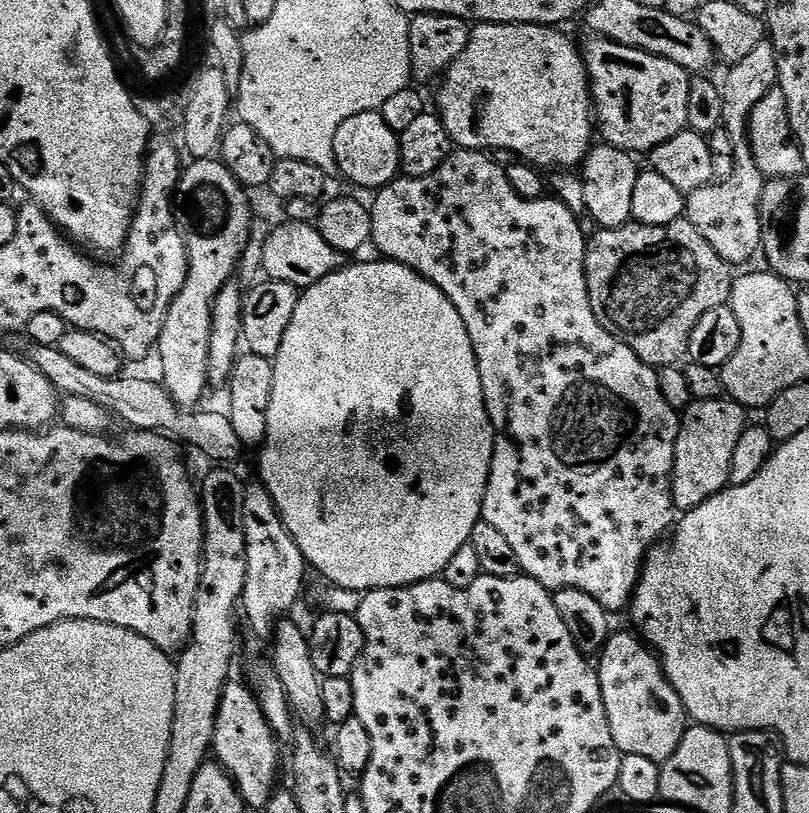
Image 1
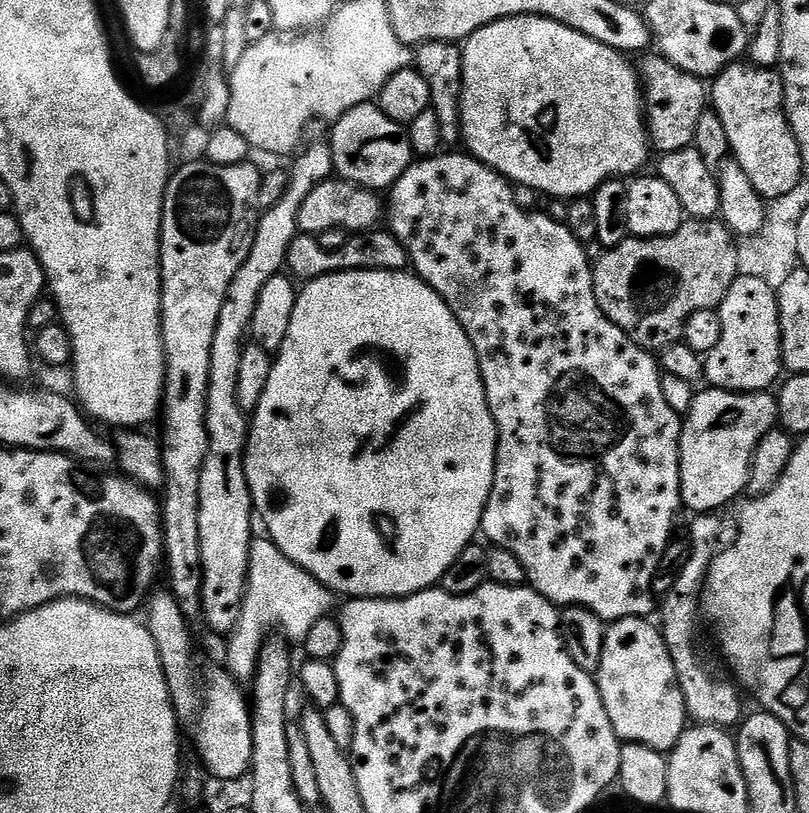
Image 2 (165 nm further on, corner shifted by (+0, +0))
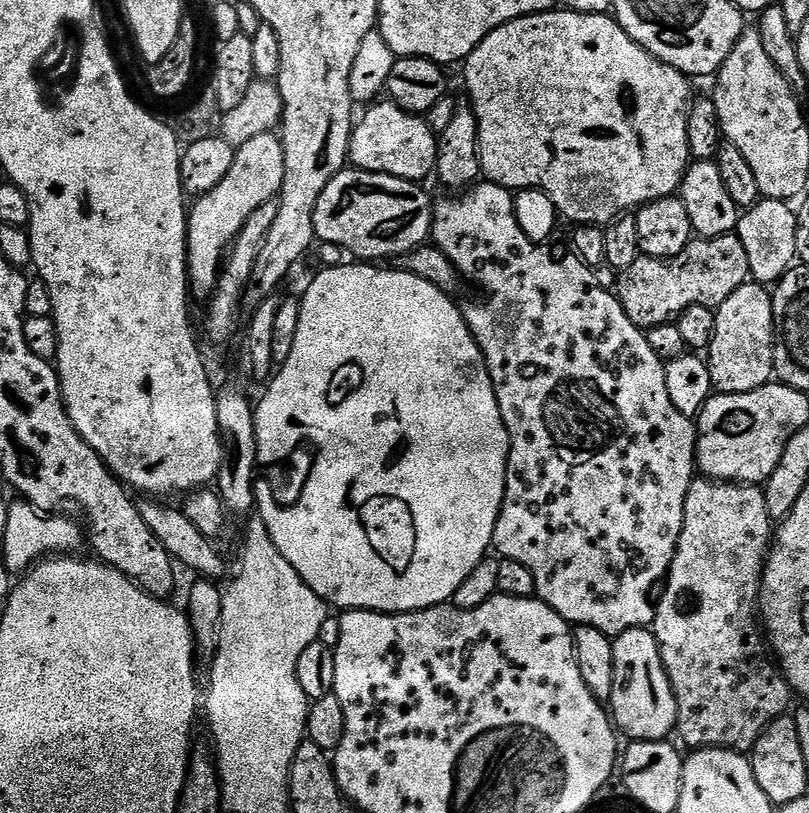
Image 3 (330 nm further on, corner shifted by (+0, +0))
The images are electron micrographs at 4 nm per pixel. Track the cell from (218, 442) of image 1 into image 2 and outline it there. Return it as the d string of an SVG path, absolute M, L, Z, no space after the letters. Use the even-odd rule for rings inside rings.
M407 271L331 272L328 276L318 276L314 280L309 280L303 286L305 288L299 289L296 298L296 310L288 340L275 357L270 382L264 391L262 401L264 416L257 415L250 424L250 451L244 457L244 469L250 478L248 485L252 491L252 503L255 511L258 513L259 519L260 516L264 519L264 524L268 527L269 532L267 535L272 543L278 546L278 550L282 550L282 554L286 554L286 558L293 560L299 568L306 569L317 582L323 584L333 594L341 592L344 598L395 598L409 596L415 592L424 592L427 588L439 585L443 581L446 570L450 570L450 566L458 558L458 554L462 554L462 550L466 550L469 544L477 539L484 523L484 512L488 508L488 500L492 497L492 487L496 481L496 446L498 443L496 419L490 410L486 386L480 373L480 363L476 357L476 347L470 342L466 330L458 322L456 315L448 308L446 301L429 284L425 284L419 276L409 274Z

